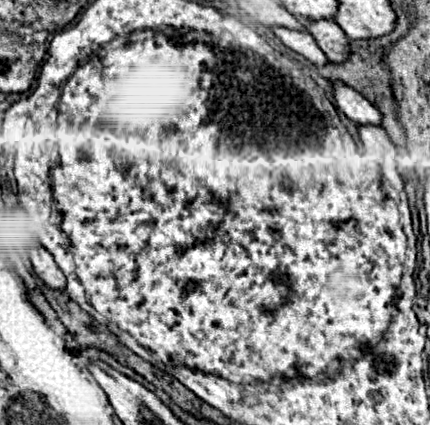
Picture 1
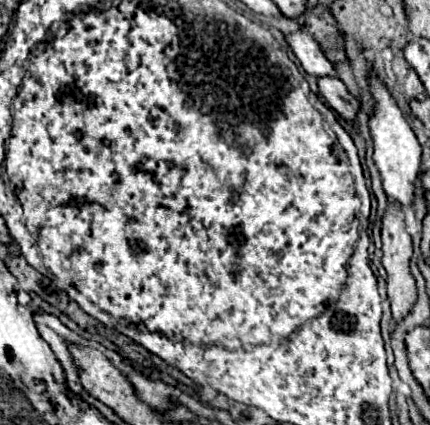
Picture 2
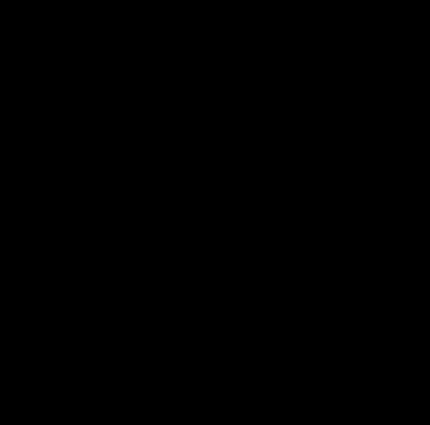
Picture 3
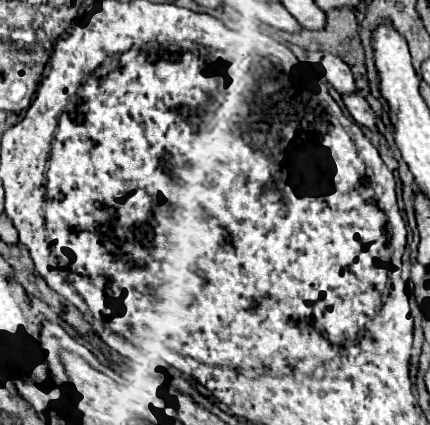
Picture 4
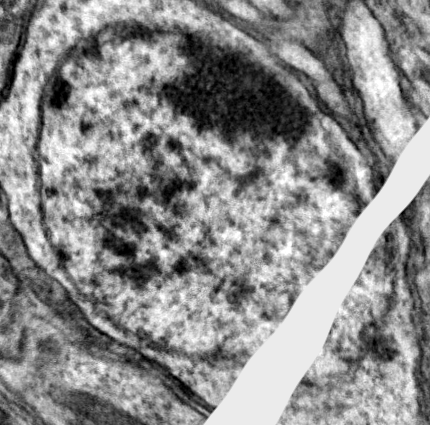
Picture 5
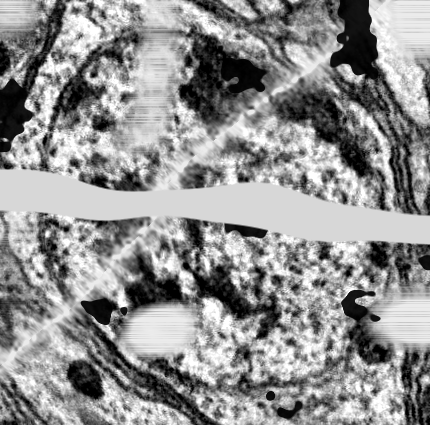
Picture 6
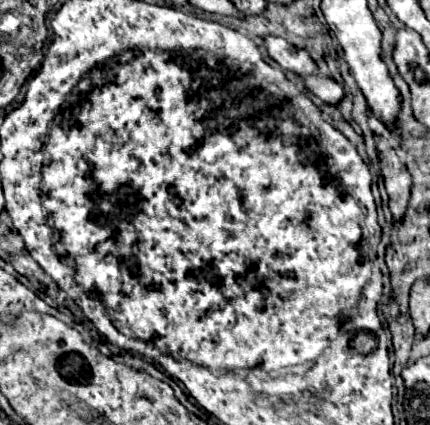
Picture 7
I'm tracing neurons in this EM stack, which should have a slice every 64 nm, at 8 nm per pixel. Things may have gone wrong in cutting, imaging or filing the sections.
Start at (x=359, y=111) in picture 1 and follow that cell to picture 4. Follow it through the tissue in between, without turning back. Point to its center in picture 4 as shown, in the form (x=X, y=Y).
(x=337, y=73)

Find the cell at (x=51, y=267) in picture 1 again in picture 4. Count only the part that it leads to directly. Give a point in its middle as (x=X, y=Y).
(x=6, y=230)

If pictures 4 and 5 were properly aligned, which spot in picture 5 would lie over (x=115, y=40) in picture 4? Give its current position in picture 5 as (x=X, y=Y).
(x=90, y=18)

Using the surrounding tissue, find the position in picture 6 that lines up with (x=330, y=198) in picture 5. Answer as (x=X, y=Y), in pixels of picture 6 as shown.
(x=356, y=183)

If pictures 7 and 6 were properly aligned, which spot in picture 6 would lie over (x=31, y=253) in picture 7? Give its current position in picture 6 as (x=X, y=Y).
(x=30, y=278)

